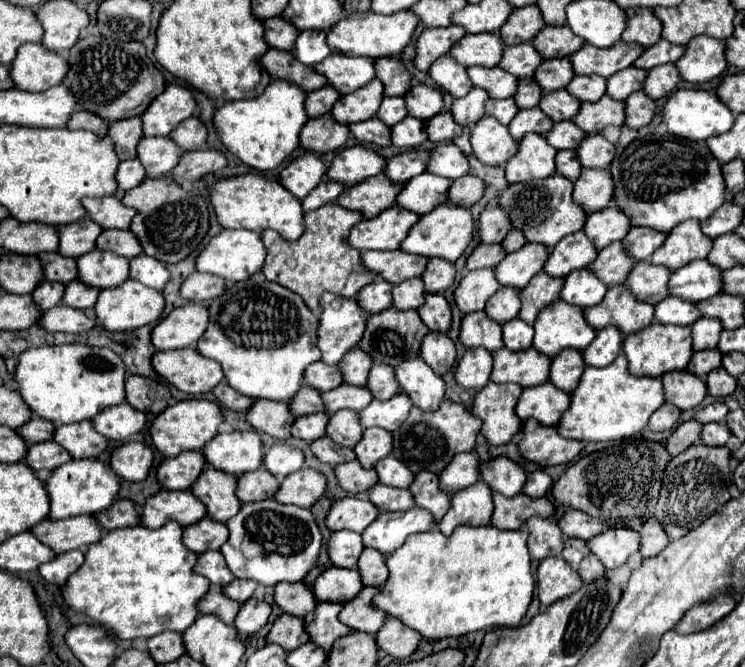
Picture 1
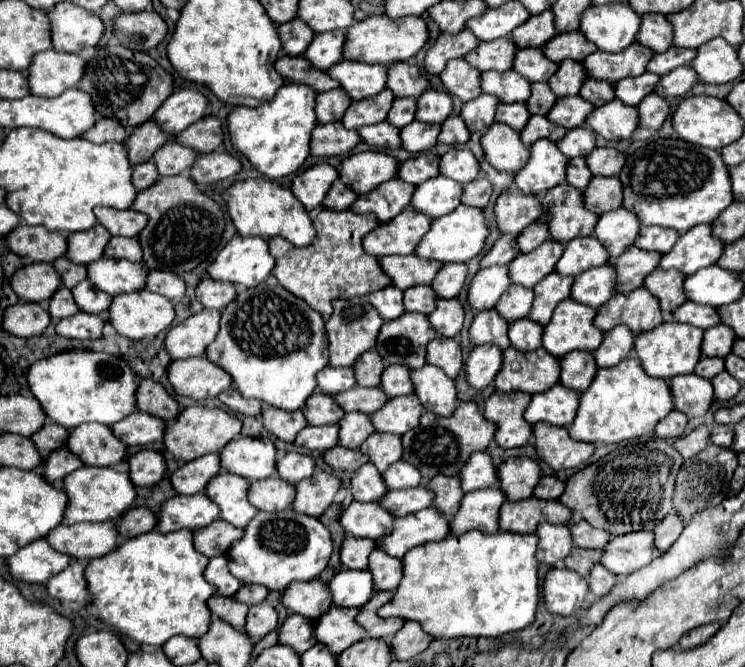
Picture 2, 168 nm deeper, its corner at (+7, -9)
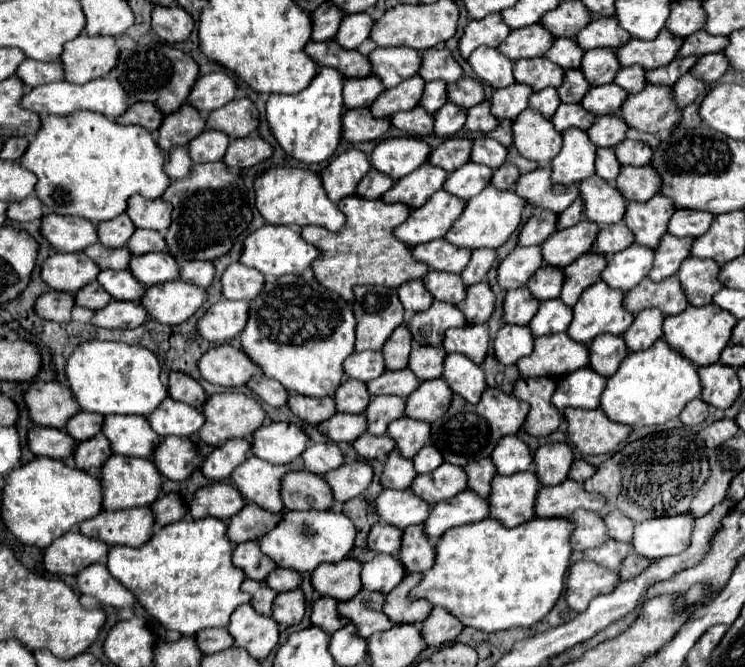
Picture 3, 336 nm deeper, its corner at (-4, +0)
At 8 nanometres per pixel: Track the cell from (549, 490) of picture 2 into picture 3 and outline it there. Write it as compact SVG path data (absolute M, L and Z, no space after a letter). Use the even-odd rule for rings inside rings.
M574 461L572 467L570 467L570 473L568 473L568 479L576 481L576 483L584 483L588 477L592 477L594 473L594 467L586 461Z

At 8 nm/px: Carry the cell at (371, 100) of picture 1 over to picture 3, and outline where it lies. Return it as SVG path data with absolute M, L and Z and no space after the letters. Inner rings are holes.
M414 75L414 77L406 79L406 81L402 81L398 87L382 91L376 97L376 101L372 103L370 113L374 117L392 117L392 113L414 109L416 101L420 99L422 89L424 89L424 81L418 75ZM412 97L416 101L412 101Z

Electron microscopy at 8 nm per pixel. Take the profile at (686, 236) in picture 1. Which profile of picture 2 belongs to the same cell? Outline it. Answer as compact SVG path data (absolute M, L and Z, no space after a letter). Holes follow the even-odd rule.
M695 226L685 232L669 254L663 254L659 268L669 270L675 268L683 274L695 274L701 268L717 264L725 250L725 242L713 236L713 226Z

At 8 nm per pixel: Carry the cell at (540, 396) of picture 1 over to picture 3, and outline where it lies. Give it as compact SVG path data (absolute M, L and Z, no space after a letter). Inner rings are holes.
M590 367L578 369L576 373L570 373L558 381L556 391L552 393L552 405L560 411L566 407L598 409L604 381L606 379L594 373Z

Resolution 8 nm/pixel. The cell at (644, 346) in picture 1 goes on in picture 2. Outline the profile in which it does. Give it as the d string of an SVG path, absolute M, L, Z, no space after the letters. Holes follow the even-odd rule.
M671 322L671 324L661 324L649 332L641 332L635 340L635 352L641 358L641 364L647 374L671 380L677 374L691 374L695 370L695 364L701 358L701 344L703 344L701 328Z

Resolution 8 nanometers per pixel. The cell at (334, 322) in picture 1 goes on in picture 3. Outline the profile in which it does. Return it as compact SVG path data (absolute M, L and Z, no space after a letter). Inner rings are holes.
M360 285L354 287L354 317L356 317L356 347L354 351L380 351L384 341L392 335L392 331L404 321L404 307L398 301L398 295L390 287L374 287Z

